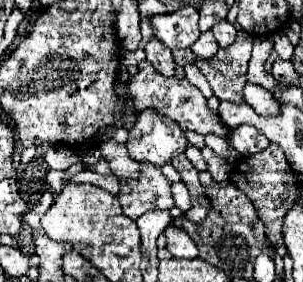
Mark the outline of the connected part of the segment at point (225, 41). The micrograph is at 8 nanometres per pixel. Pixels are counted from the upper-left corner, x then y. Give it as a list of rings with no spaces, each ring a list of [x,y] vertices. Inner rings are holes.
[[[229,21],[217,23],[211,31],[213,31],[213,35],[215,35],[215,39],[217,39],[219,47],[229,47],[229,45],[235,41],[235,35],[237,35],[235,27],[233,27]]]

